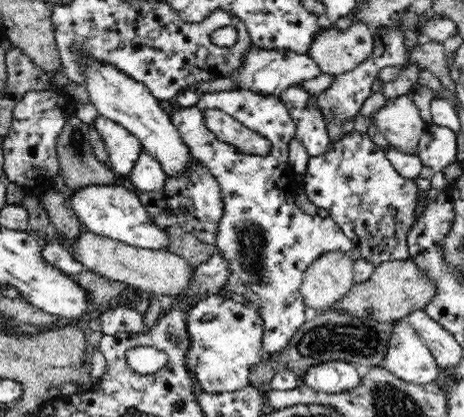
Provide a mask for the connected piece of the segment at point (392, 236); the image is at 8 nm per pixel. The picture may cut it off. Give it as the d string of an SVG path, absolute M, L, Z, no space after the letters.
M351 132L331 143L325 154L309 157L302 187L311 203L318 208L328 210L329 216L351 239L354 248L359 250L363 261L371 262L376 267L383 262L410 258L407 236L417 219L415 206L419 204L417 198L419 190L415 186L415 180L411 180L411 177L403 177L394 169L385 151L373 143L367 133Z

